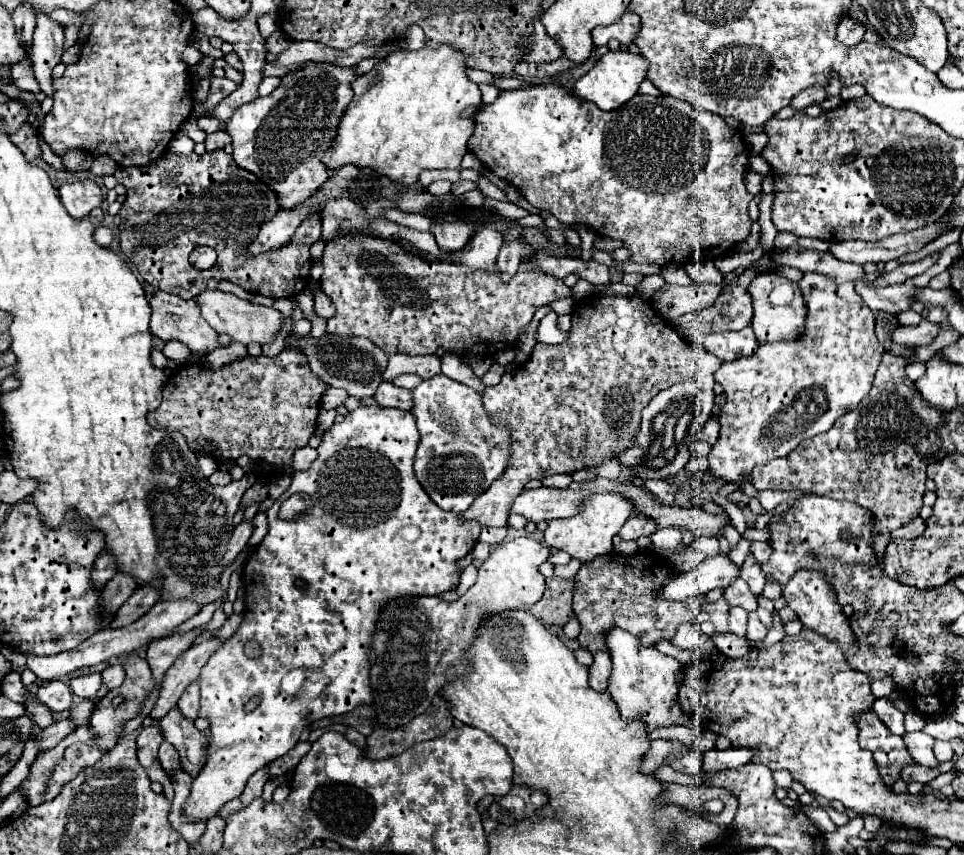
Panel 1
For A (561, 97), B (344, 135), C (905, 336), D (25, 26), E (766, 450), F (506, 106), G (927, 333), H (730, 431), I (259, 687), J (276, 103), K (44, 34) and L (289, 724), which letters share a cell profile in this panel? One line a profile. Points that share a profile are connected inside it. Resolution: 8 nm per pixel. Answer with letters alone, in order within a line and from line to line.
A F
B
C G
D
E H
I L
J
K

